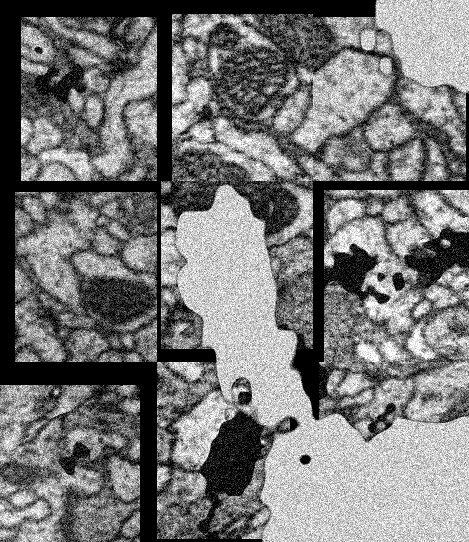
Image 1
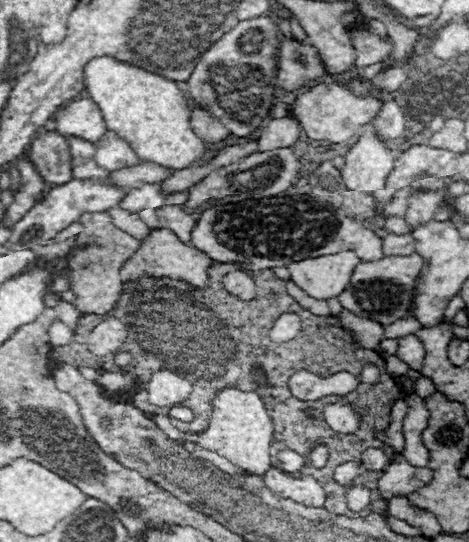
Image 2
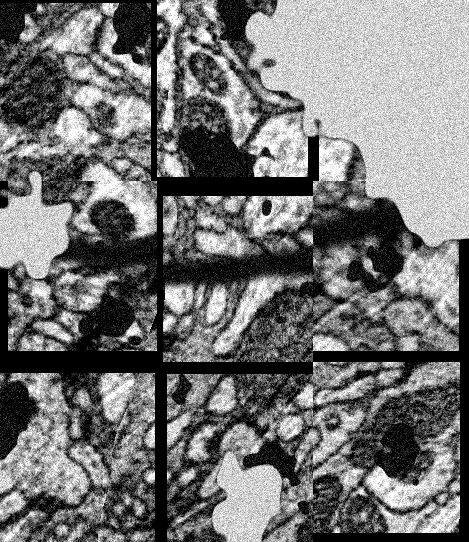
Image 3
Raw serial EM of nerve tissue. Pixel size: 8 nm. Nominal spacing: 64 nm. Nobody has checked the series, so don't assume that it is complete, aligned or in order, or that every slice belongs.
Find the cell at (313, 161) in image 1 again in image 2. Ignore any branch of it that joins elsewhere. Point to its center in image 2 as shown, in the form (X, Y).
(139, 175)

